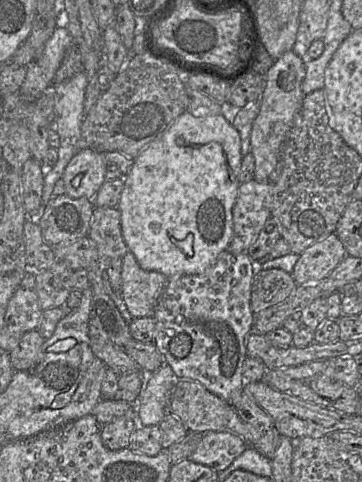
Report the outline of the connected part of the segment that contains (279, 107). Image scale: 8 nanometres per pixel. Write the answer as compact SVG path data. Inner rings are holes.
M290 50L275 60L265 75L260 111L250 133L250 152L255 160L254 180L259 183L269 182L269 177L276 167L282 146L304 98L302 82L305 74L303 59Z

